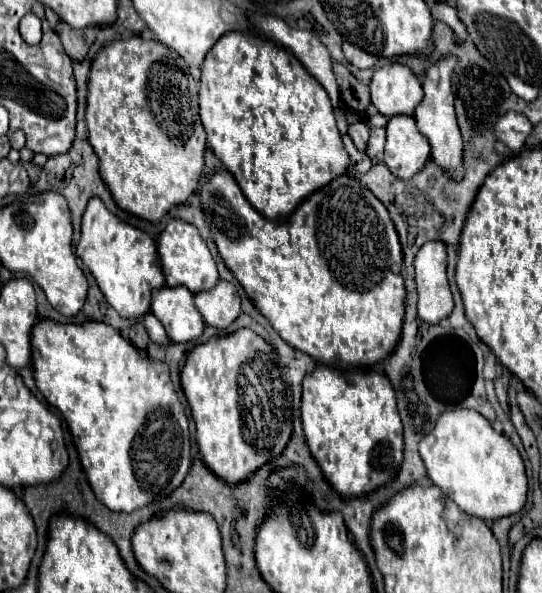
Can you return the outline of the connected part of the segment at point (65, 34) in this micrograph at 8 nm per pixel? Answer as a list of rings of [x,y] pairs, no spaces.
[[[62,20],[56,24],[54,30],[60,36],[60,40],[62,40],[64,48],[66,48],[66,54],[72,60],[82,60],[86,56],[86,50],[94,42],[94,36],[96,36],[96,26],[86,26],[82,30],[76,30],[76,28],[68,26]]]

